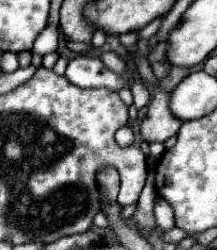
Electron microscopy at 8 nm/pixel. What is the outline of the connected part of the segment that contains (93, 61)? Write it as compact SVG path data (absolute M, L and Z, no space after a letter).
M75 57L69 61L65 69L65 77L77 87L107 87L111 91L119 91L125 87L127 79L133 79L131 71L127 69L125 77L109 71L101 59L97 57Z

